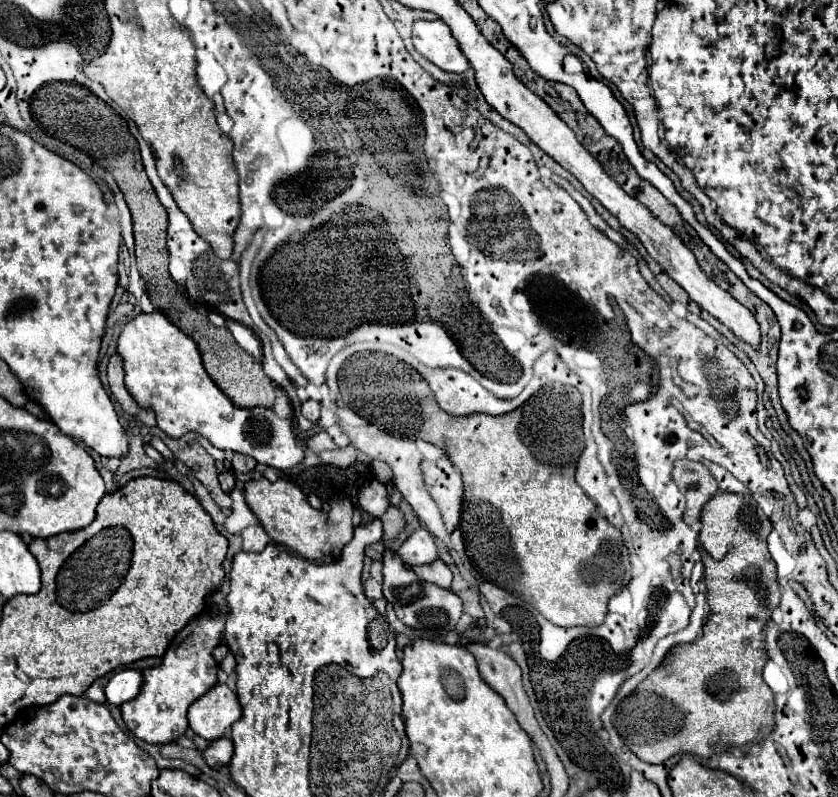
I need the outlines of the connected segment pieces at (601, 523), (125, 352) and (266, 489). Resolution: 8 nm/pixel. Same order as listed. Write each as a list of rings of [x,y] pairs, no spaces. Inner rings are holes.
[[[355,353],[353,357],[349,357],[343,367],[339,369],[339,391],[341,397],[345,401],[347,407],[351,407],[359,417],[367,419],[371,425],[377,425],[379,429],[387,431],[387,433],[395,433],[395,435],[405,435],[405,437],[419,437],[423,441],[429,441],[437,447],[441,447],[449,461],[463,473],[463,507],[461,507],[461,535],[465,541],[465,553],[471,561],[471,565],[479,571],[479,575],[485,581],[491,581],[495,585],[499,585],[501,589],[521,597],[523,601],[531,603],[535,609],[541,611],[541,615],[545,619],[549,619],[555,625],[561,627],[573,627],[573,625],[587,625],[587,627],[597,627],[599,623],[603,623],[605,615],[607,615],[607,603],[609,599],[629,583],[631,579],[631,563],[627,557],[627,547],[623,543],[623,537],[619,533],[619,529],[615,529],[613,525],[609,525],[599,513],[595,503],[583,493],[583,489],[575,483],[575,463],[585,447],[585,439],[581,433],[581,393],[577,389],[571,389],[569,385],[561,385],[561,383],[553,383],[547,385],[543,389],[539,389],[531,399],[527,399],[527,403],[523,403],[523,407],[515,409],[517,413],[511,415],[465,415],[465,417],[453,417],[449,413],[445,413],[435,397],[433,391],[429,389],[429,385],[417,377],[417,371],[411,365],[401,365],[395,361],[395,357],[387,355],[387,353]]]
[[[141,313],[133,321],[129,321],[119,335],[117,351],[123,357],[125,387],[129,389],[129,393],[137,399],[141,407],[153,407],[159,429],[165,431],[169,437],[181,437],[187,431],[197,431],[203,437],[207,437],[213,447],[249,455],[257,463],[265,463],[273,469],[289,469],[303,459],[303,449],[297,445],[297,439],[291,431],[291,421],[279,419],[273,409],[235,407],[207,375],[195,341],[187,337],[181,329],[177,329],[163,313],[151,313],[151,315]]]
[[[261,477],[245,483],[245,501],[249,509],[257,515],[261,525],[265,527],[273,543],[289,547],[291,551],[299,553],[303,559],[311,559],[319,563],[339,561],[343,547],[353,539],[353,529],[355,529],[351,521],[353,505],[347,497],[333,497],[329,511],[317,511],[321,509],[321,499],[317,495],[309,495],[307,501],[305,493],[297,485],[285,479],[269,481]]]

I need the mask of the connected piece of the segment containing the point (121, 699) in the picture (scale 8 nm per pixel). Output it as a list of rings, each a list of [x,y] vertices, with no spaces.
[[[125,669],[115,673],[107,687],[105,687],[105,697],[111,705],[123,705],[125,701],[133,699],[139,693],[139,687],[143,683],[141,671],[137,669]]]

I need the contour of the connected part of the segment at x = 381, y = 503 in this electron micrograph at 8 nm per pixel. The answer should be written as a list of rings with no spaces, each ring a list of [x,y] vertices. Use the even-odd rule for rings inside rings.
[[[369,481],[359,491],[359,505],[373,517],[381,517],[389,507],[387,487],[381,481]]]

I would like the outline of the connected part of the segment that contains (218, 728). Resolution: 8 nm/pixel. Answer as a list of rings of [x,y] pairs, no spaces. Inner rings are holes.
[[[215,685],[189,707],[189,727],[207,741],[225,737],[235,721],[241,719],[237,695],[227,685]]]

